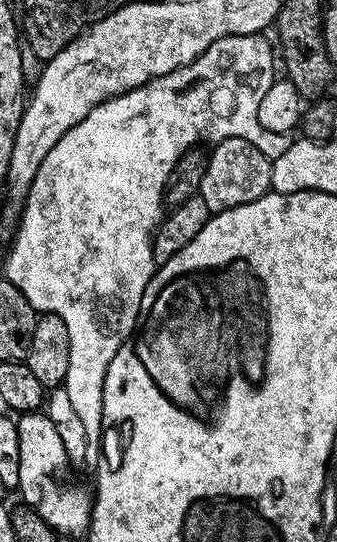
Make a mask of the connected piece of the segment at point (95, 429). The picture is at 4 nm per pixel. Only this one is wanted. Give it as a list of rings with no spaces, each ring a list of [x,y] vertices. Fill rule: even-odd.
[[[264,34],[225,36],[221,40],[215,41],[203,54],[187,64],[186,67],[181,67],[175,72],[167,73],[165,76],[159,76],[157,79],[104,101],[104,103],[91,109],[78,124],[75,124],[42,161],[45,167],[53,165],[53,191],[57,191],[57,199],[53,199],[53,231],[61,231],[61,235],[53,235],[53,247],[49,247],[49,251],[45,251],[45,255],[41,255],[41,251],[17,251],[17,255],[21,255],[21,267],[17,267],[17,271],[21,271],[21,275],[25,275],[25,279],[21,279],[21,291],[27,297],[27,301],[33,299],[33,303],[37,303],[38,313],[58,315],[67,325],[67,337],[71,337],[71,361],[67,365],[67,377],[63,386],[67,398],[72,402],[76,415],[85,426],[87,436],[86,464],[96,464],[98,457],[101,456],[103,381],[107,377],[107,365],[111,365],[111,357],[115,357],[115,353],[119,353],[121,346],[133,334],[139,317],[139,305],[143,301],[143,293],[147,289],[155,270],[153,236],[163,218],[161,207],[163,208],[165,186],[171,169],[186,151],[196,148],[198,144],[209,143],[208,145],[216,145],[222,143],[224,139],[251,141],[251,145],[255,145],[255,149],[259,149],[271,161],[283,157],[283,153],[287,153],[291,142],[290,136],[271,133],[267,129],[263,129],[263,125],[259,125],[259,105],[263,102],[263,96],[267,94],[267,89],[271,89],[271,85],[275,82],[275,74],[273,75],[275,47],[272,42],[269,44],[265,38]]]

